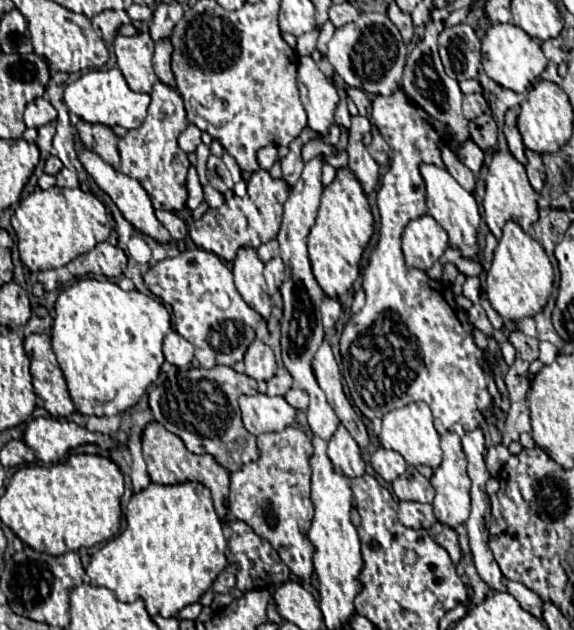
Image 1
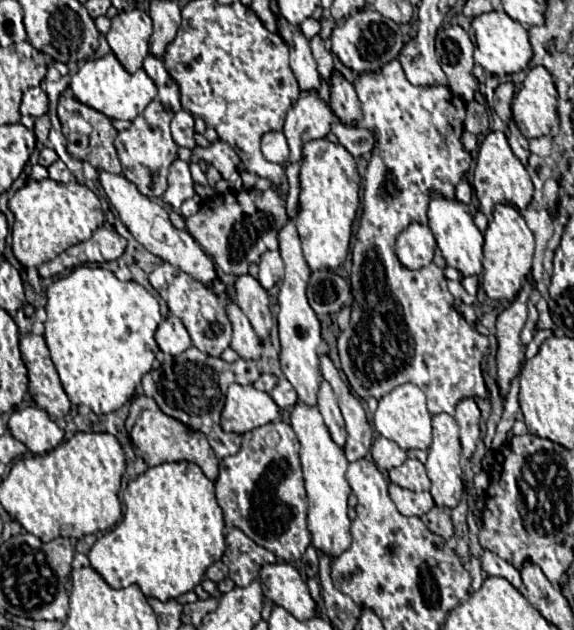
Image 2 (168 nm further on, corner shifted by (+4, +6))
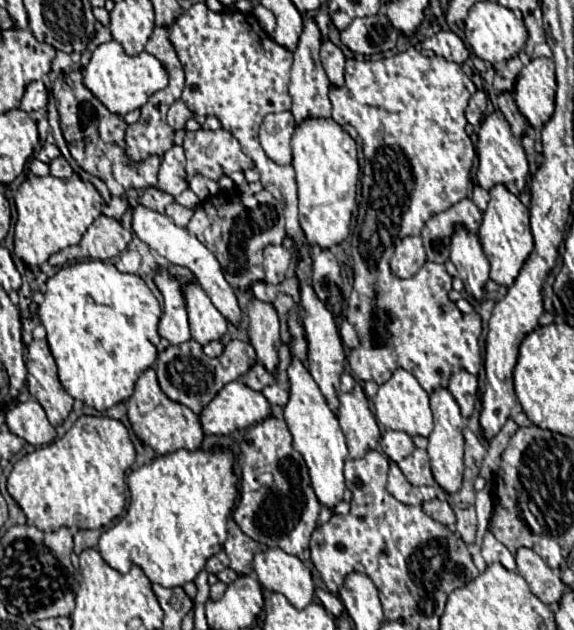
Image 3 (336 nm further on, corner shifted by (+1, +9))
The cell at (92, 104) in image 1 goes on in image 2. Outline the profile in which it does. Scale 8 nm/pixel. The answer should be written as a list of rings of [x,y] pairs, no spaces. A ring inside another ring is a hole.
[[[108,53],[102,59],[86,61],[80,71],[72,77],[70,89],[74,97],[98,111],[102,111],[110,119],[128,119],[132,121],[136,115],[140,115],[146,105],[156,97],[158,89],[154,81],[146,75],[144,69],[138,69],[136,73],[128,73],[120,61],[114,57],[114,53]]]

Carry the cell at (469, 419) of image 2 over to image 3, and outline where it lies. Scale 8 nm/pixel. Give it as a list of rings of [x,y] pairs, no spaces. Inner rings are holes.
[[[467,372],[453,374],[449,380],[449,392],[459,404],[463,418],[469,418],[473,414],[475,400],[477,400],[477,376],[471,376]]]

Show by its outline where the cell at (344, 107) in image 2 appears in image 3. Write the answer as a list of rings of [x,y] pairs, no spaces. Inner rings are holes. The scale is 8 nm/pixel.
[[[331,42],[321,44],[321,62],[333,86],[345,84],[345,56],[335,44]]]

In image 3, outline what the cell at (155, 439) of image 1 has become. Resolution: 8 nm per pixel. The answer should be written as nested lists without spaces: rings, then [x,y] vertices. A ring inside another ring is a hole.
[[[153,368],[145,370],[139,376],[139,380],[135,384],[135,392],[127,400],[127,416],[129,416],[131,428],[139,436],[139,440],[143,444],[151,446],[159,456],[171,454],[171,452],[181,450],[181,448],[185,448],[185,450],[199,450],[201,448],[205,434],[203,434],[203,428],[201,428],[199,416],[193,414],[187,406],[169,400],[161,392]]]

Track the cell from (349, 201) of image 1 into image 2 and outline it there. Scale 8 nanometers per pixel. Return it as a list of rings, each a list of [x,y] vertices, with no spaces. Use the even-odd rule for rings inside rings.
[[[312,139],[302,147],[300,165],[300,209],[296,215],[296,229],[302,241],[302,253],[312,271],[336,269],[346,261],[352,221],[358,209],[360,175],[354,157],[338,143],[326,139]]]

